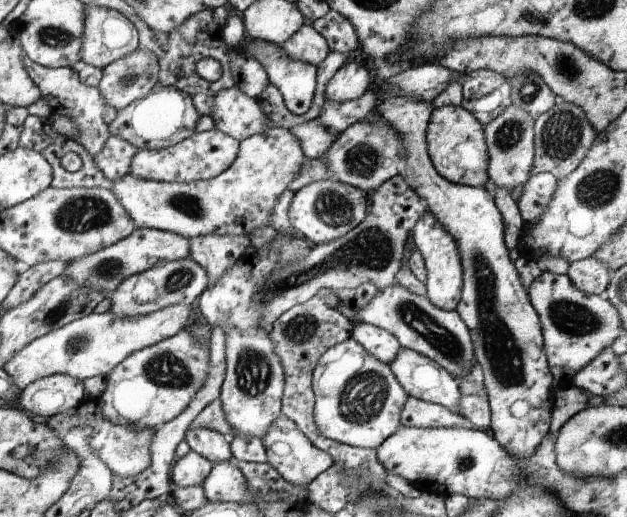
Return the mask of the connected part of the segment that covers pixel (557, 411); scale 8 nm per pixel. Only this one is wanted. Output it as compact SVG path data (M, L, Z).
M575 386L560 387L560 390L554 390L552 424L549 425L549 434L555 437L564 422L567 422L577 410L586 407L585 400L588 395Z

